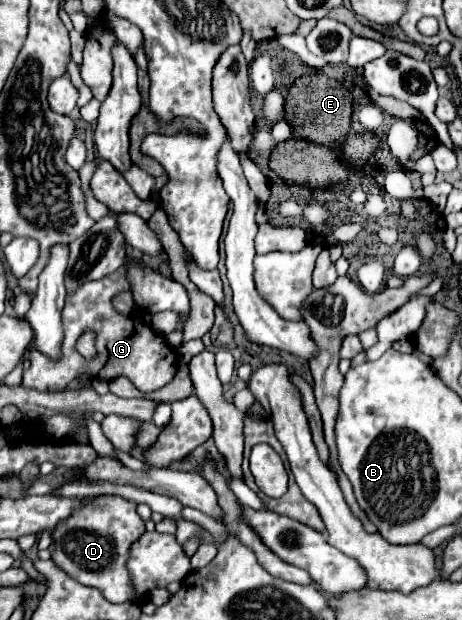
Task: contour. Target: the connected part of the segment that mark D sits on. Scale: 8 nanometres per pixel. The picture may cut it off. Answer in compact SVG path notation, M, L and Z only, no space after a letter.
M106 496L98 502L102 506L84 506L56 526L50 546L52 560L76 582L98 588L108 602L142 604L142 598L136 596L136 590L132 590L132 578L128 576L126 564L128 550L144 534L144 520L136 512L136 502L120 496Z

